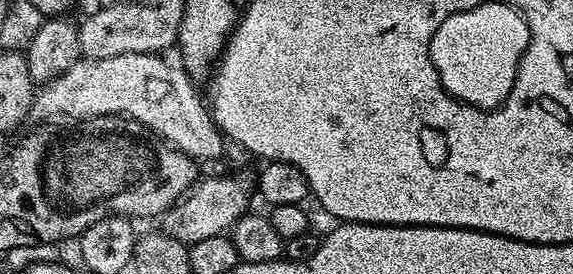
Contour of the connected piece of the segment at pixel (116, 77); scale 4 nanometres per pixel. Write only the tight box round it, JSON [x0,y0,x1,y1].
[30,53,224,161]

